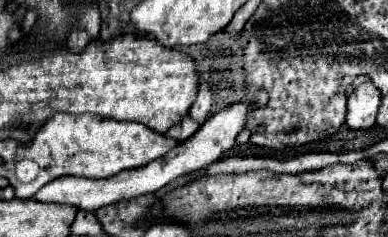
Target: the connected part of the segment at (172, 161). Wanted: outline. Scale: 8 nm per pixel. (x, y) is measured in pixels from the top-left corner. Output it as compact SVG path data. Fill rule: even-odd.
M233 104L217 114L213 114L189 140L185 140L185 144L173 148L171 152L167 152L167 156L149 162L147 166L141 166L137 170L125 170L119 172L115 176L109 178L85 178L85 176L61 176L49 184L45 184L37 194L35 200L39 202L55 202L55 204L73 204L81 210L87 212L95 212L97 208L103 208L107 204L113 204L117 200L127 200L127 198L135 198L141 194L149 194L149 192L157 192L159 188L163 188L165 184L173 182L179 176L185 176L189 172L201 170L205 166L209 166L211 162L219 160L227 150L233 148L237 134L245 128L245 120L249 116L249 112L255 108L257 104Z

